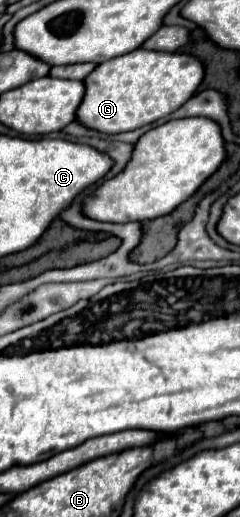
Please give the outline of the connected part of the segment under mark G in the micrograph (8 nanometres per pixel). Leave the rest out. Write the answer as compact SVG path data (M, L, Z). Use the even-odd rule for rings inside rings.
M164 25L142 45L144 49L100 63L84 81L86 95L84 103L80 103L80 111L76 113L78 121L102 133L124 133L174 113L196 93L204 77L204 65L200 59L188 53L166 53L178 51L188 41L190 31L186 27Z

